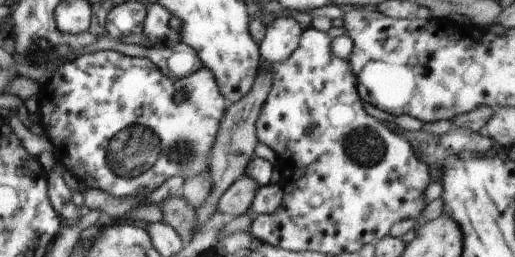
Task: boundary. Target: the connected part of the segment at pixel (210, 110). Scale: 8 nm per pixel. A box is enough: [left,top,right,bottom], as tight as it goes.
[37,50,228,198]

